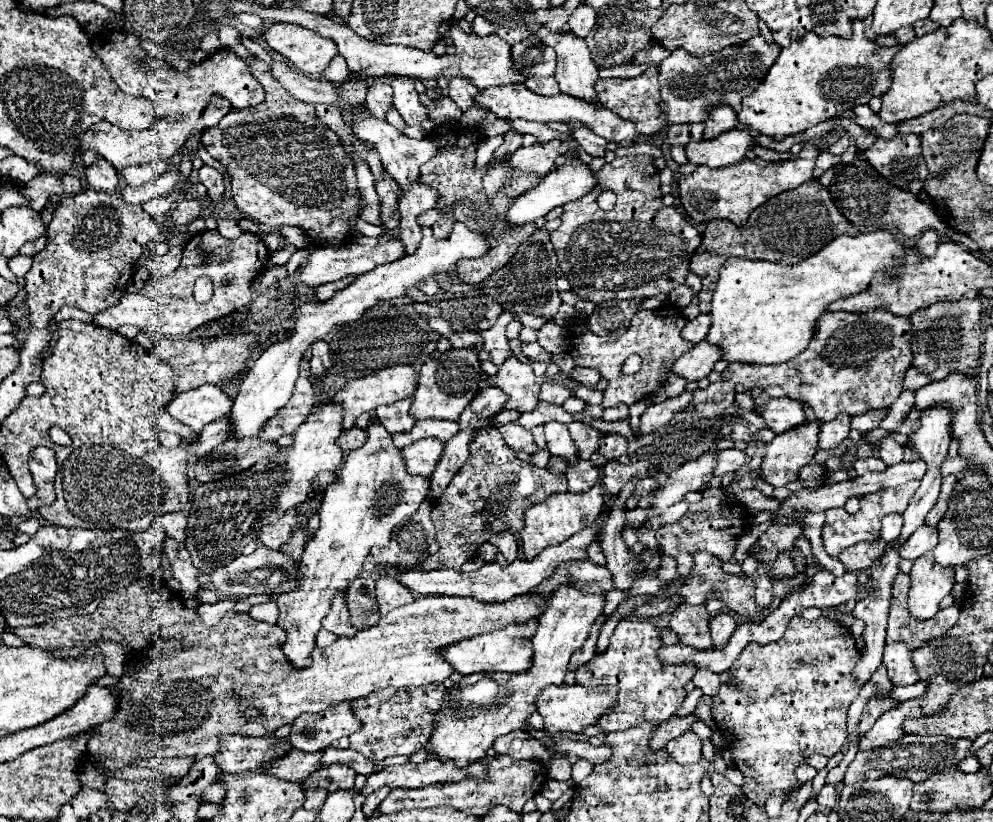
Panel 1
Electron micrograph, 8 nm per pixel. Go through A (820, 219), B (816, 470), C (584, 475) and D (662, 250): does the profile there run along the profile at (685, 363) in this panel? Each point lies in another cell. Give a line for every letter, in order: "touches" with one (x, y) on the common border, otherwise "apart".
A: apart
B: apart
C: apart
D: apart

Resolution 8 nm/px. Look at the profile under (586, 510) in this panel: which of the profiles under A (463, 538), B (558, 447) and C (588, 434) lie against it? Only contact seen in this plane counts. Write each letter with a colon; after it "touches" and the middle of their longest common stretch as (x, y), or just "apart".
A: touches (538, 503)
B: apart
C: apart

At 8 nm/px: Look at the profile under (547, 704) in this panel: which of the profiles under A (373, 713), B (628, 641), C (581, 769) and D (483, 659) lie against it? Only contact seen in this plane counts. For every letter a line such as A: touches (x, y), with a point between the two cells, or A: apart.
A: apart
B: touches (598, 685)
C: apart
D: apart

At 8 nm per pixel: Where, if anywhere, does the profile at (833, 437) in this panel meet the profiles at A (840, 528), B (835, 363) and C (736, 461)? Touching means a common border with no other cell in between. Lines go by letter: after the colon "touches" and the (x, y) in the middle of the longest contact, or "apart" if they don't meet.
A: apart
B: touches (838, 415)
C: apart

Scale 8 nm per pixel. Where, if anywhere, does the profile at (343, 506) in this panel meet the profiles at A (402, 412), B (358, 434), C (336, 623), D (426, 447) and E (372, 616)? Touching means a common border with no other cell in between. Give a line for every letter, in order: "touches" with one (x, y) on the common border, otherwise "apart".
A: touches (385, 428)
B: touches (362, 445)
C: touches (330, 607)
D: touches (407, 471)
E: touches (349, 584)

